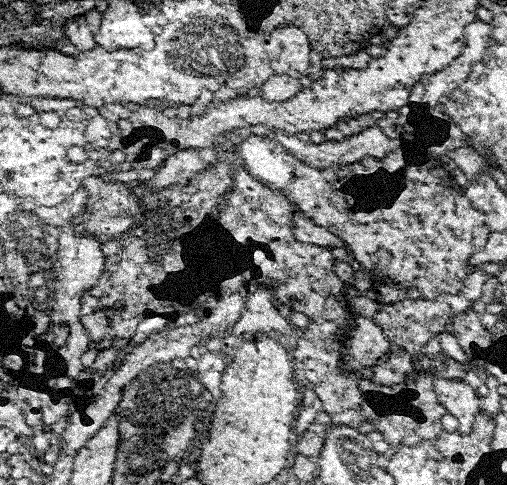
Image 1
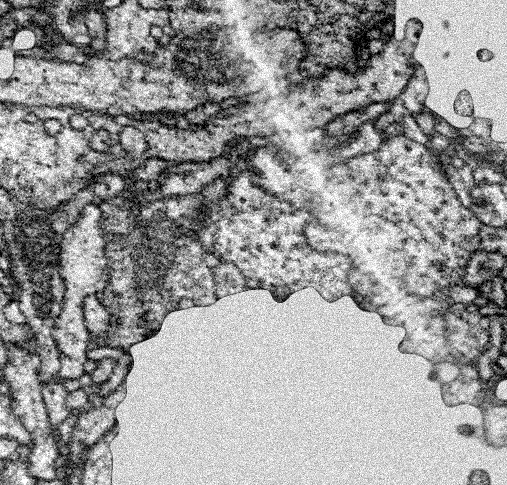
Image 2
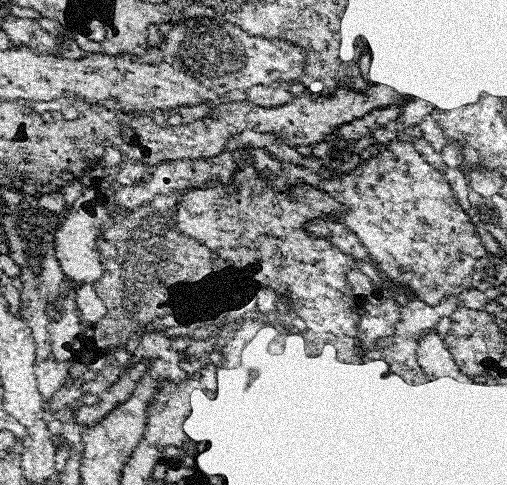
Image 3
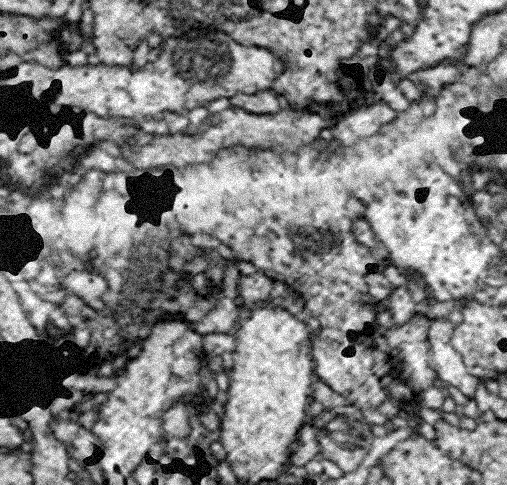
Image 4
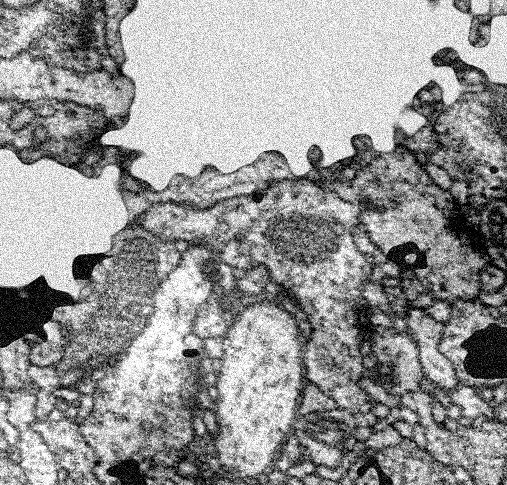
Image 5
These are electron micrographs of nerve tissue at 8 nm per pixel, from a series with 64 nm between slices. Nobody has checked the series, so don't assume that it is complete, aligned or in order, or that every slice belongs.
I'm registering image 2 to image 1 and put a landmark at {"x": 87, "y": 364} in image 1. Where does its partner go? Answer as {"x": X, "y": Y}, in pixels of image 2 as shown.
{"x": 91, "y": 371}

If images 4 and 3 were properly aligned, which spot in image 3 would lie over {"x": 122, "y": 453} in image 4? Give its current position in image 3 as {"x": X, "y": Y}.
{"x": 111, "y": 456}

